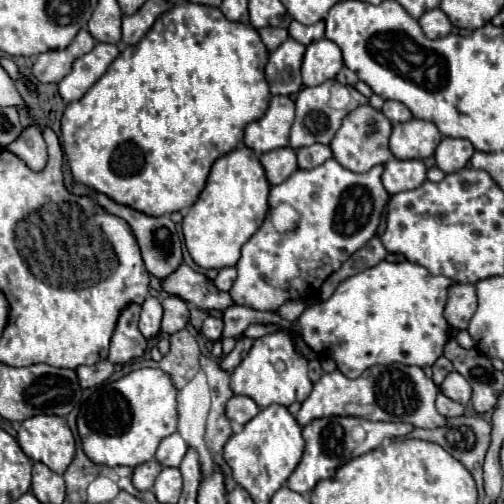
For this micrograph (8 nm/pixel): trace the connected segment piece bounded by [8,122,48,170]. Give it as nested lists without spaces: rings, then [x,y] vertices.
[[[34,122],[28,124],[12,144],[8,144],[8,150],[22,158],[32,170],[40,170],[46,166],[46,142],[42,138],[40,126]]]

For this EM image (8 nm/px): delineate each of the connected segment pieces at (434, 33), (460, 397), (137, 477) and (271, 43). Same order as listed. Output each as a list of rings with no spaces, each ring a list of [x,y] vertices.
[[[434,8],[434,10],[428,10],[420,16],[418,20],[422,32],[428,36],[428,38],[442,38],[446,34],[450,34],[452,30],[452,24],[448,20],[448,16],[440,10],[440,8]]]
[[[450,372],[444,378],[444,382],[440,384],[440,392],[444,392],[444,396],[448,396],[450,400],[456,400],[460,404],[468,404],[470,396],[472,396],[470,384],[458,372]]]
[[[148,460],[148,462],[140,464],[140,466],[136,466],[134,468],[134,476],[132,476],[134,488],[138,488],[142,492],[150,490],[154,486],[154,480],[160,474],[160,470],[162,470],[162,466],[156,464],[156,460]]]
[[[260,28],[260,38],[266,44],[266,48],[272,52],[276,50],[286,38],[288,38],[288,30],[286,28]]]

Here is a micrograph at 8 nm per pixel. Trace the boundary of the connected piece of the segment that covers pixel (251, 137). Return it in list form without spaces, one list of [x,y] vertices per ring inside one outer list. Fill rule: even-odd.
[[[272,96],[264,118],[246,126],[244,144],[256,154],[288,146],[288,132],[294,122],[294,102],[290,96]]]

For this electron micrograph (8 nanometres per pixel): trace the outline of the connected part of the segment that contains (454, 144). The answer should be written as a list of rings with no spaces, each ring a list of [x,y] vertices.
[[[442,138],[440,146],[436,148],[436,166],[444,174],[452,174],[462,170],[474,154],[474,146],[462,138]]]

